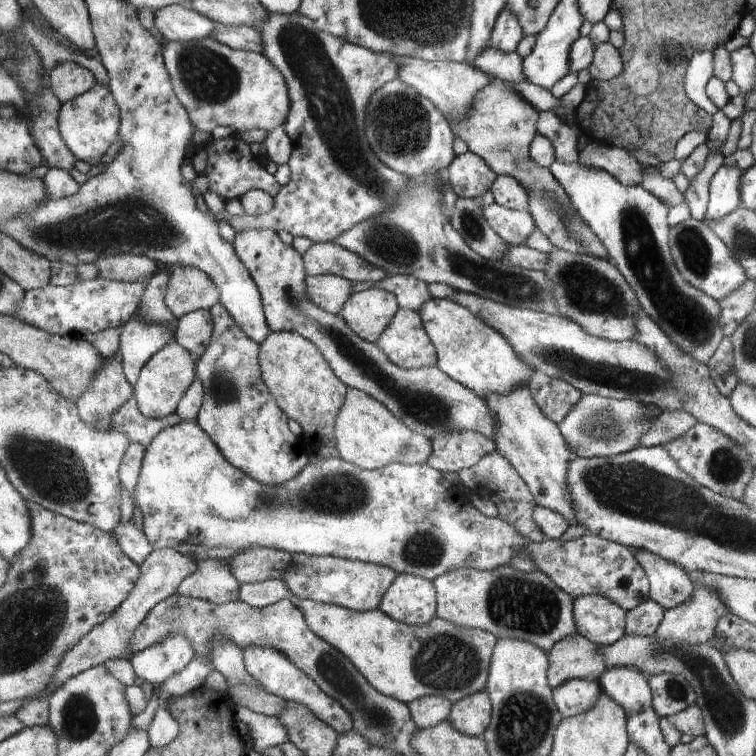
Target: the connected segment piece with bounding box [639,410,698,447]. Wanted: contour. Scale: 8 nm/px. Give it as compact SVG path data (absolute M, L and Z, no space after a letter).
M675 410L675 412L660 412L653 422L653 426L639 438L640 447L654 447L671 442L674 438L685 433L697 422L689 412Z

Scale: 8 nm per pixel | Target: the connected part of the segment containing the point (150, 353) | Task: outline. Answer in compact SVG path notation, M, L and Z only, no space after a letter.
M137 314L124 326L121 336L119 338L120 348L122 350L123 370L126 374L127 380L131 386L135 386L140 377L141 369L167 344L175 340L175 333L173 333L167 326L155 325L154 323L147 323L143 321Z

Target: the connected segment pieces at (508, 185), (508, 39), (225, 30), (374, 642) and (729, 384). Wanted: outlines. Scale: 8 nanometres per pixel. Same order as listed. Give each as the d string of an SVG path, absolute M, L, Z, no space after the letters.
M498 175L498 180L490 188L495 202L502 207L516 211L530 209L530 196L526 187L509 175Z
M507 5L497 17L491 37L491 45L502 51L513 52L526 35L516 12Z
M217 23L212 36L209 37L227 44L233 50L264 52L261 33L255 27Z
M297 600L310 627L323 640L355 663L365 678L383 694L409 704L414 700L443 695L452 703L485 691L498 636L483 629L468 629L437 616L429 624L412 627L397 622L380 608L359 612L339 605Z
M724 336L717 345L715 352L711 355L711 358L705 364L717 392L724 397L727 397L738 383L732 369L733 359L731 351L730 336Z

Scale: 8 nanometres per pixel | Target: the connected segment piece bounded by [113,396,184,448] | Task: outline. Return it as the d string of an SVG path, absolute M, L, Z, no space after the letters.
M133 396L113 416L113 426L126 434L131 442L139 442L147 448L158 434L167 427L178 425L184 420L177 414L154 420L143 414L139 402Z

